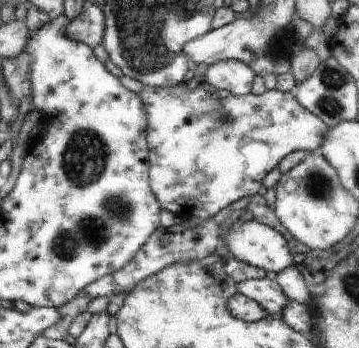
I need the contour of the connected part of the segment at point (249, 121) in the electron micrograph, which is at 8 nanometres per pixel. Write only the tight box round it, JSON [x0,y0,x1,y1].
[136,83,328,220]

